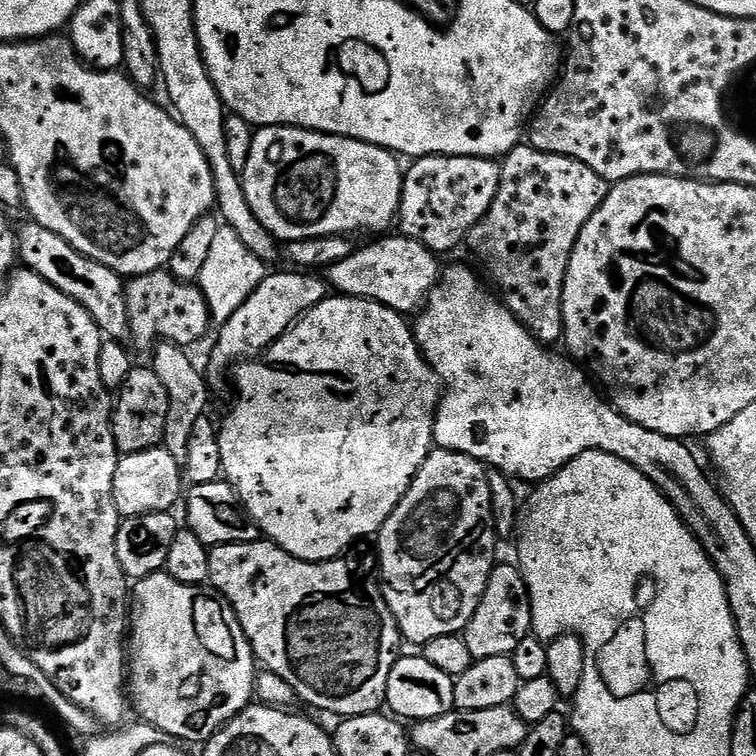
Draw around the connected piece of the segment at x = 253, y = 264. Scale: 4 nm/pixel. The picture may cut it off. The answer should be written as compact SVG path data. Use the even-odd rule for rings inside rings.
M226 226L218 230L198 281L199 290L208 303L208 313L212 316L213 325L221 326L226 323L227 319L233 317L234 312L254 294L265 278L264 268L266 268L265 261L259 260L248 250L242 238L234 234L234 230Z

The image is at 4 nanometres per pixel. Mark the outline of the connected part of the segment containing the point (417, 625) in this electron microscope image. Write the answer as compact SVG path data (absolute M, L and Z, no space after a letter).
M433 447L412 479L412 485L390 518L386 518L380 527L376 542L376 548L380 551L379 579L386 589L384 601L394 614L401 637L407 643L409 640L412 644L423 646L434 638L463 633L474 610L478 610L478 602L498 560L492 495L485 465L466 454Z

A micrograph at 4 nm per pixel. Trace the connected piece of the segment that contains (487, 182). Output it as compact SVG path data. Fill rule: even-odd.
M423 156L415 159L405 171L403 194L397 223L401 235L420 241L428 249L443 254L467 239L468 232L485 216L497 196L502 166L491 157Z

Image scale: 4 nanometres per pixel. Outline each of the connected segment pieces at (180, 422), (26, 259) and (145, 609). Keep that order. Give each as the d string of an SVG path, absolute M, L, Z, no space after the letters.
M161 342L155 345L153 352L156 353L150 360L150 367L154 370L154 374L158 374L162 386L166 386L166 398L168 399L166 430L162 446L174 456L174 462L183 466L186 462L186 450L190 450L190 434L194 434L194 426L198 426L198 418L202 418L209 411L208 381L204 374L193 369L185 349L180 345Z
M35 222L19 225L18 256L25 269L37 272L50 286L62 290L70 298L74 298L94 318L105 337L123 341L129 335L128 307L124 301L125 281L114 270L102 266L102 262L94 262L94 258L83 256L66 238L54 234L54 230L46 230L46 226Z
M164 570L155 572L153 576L148 576L144 580L135 581L134 611L130 616L130 671L126 676L126 688L130 693L131 707L134 712L137 712L136 716L141 721L145 724L152 724L166 735L174 735L190 742L209 741L212 739L212 735L220 731L229 720L233 720L243 708L247 708L253 703L257 675L258 661L252 655L250 642L238 622L236 611L228 605L228 601L223 596L204 586L178 582Z

